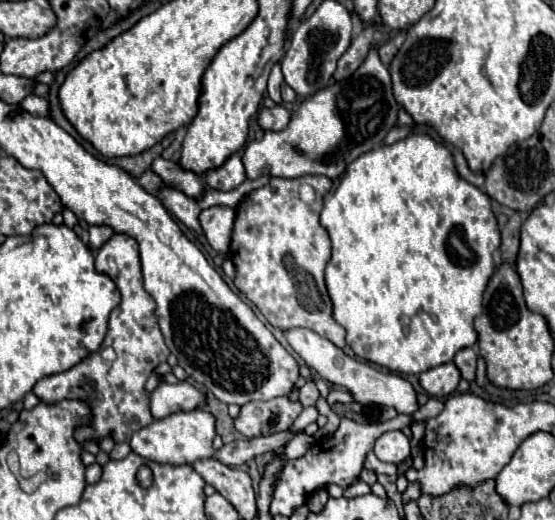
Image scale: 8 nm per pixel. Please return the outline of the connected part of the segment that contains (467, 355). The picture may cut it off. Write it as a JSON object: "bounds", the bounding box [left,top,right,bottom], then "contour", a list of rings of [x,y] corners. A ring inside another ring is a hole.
{"bounds":[454,347,476,381],"contour":[[[466,347],[466,349],[460,349],[456,355],[454,355],[454,363],[462,375],[462,379],[466,381],[474,381],[474,371],[476,371],[476,351],[472,347]]]}

